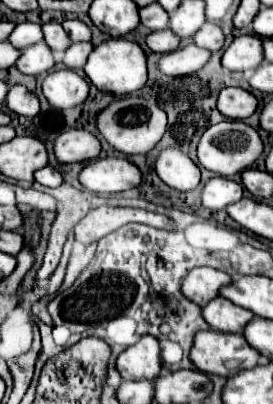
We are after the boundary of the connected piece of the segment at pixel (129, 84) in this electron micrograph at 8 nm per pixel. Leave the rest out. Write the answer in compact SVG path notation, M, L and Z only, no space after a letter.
M111 38L99 44L85 64L87 78L97 86L101 92L109 92L115 96L127 96L135 90L141 90L147 82L147 56L137 42L125 38Z

